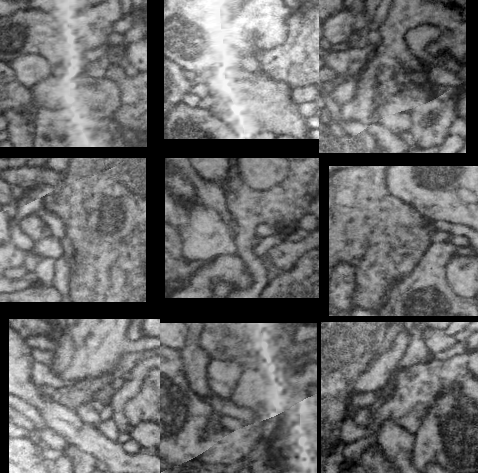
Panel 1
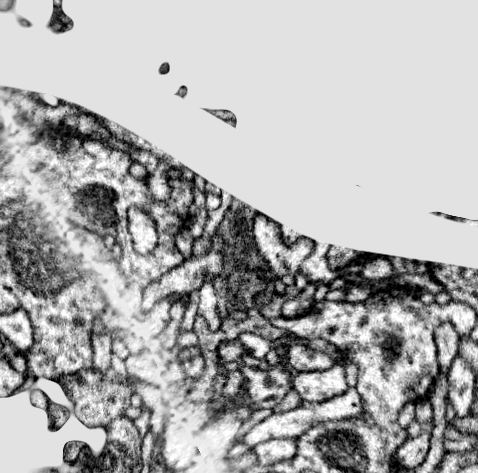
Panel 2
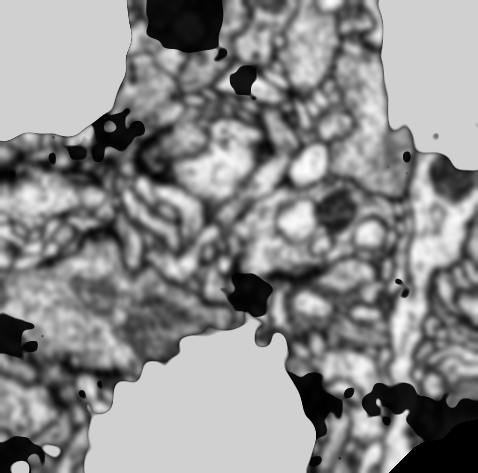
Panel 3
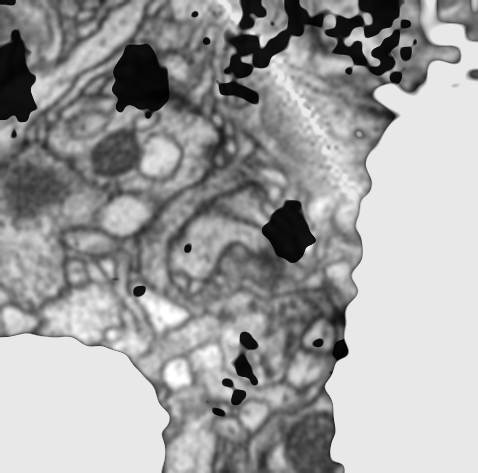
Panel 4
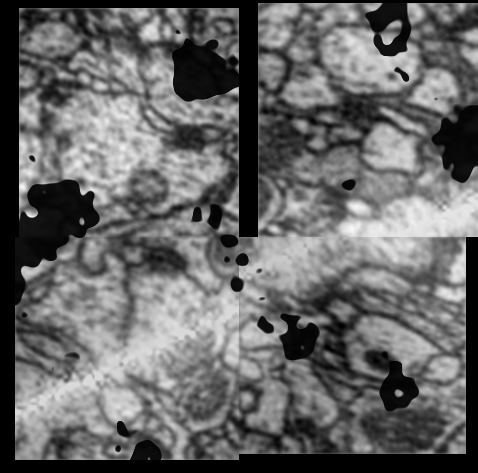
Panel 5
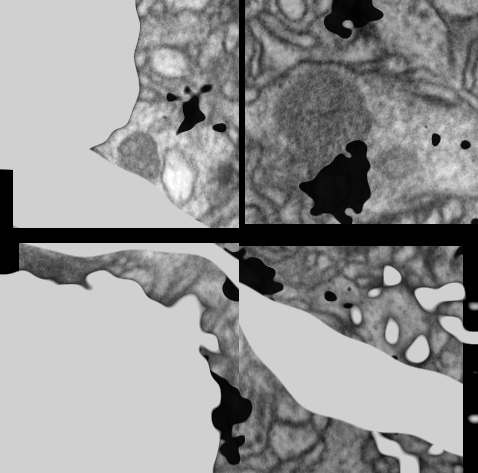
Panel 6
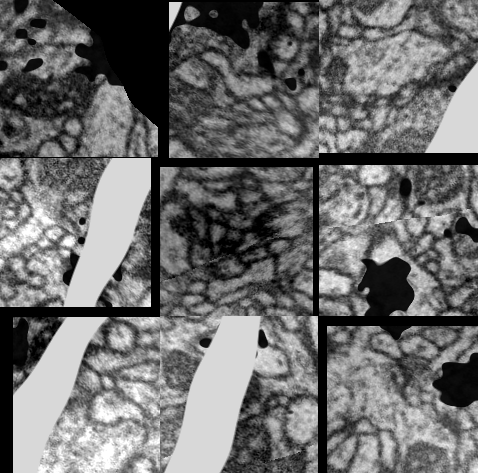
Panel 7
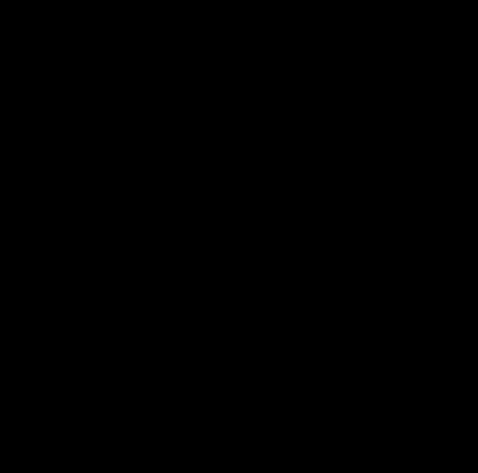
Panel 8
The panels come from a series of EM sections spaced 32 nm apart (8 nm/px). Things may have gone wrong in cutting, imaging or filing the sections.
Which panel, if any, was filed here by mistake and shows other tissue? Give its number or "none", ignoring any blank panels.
5

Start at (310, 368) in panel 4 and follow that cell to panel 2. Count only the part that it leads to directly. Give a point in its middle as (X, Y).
(314, 386)

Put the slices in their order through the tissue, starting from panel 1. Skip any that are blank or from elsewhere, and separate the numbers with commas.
1, 3, 4, 6, 7, 2

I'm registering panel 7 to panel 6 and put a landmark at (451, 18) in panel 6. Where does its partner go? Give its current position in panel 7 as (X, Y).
(403, 23)

